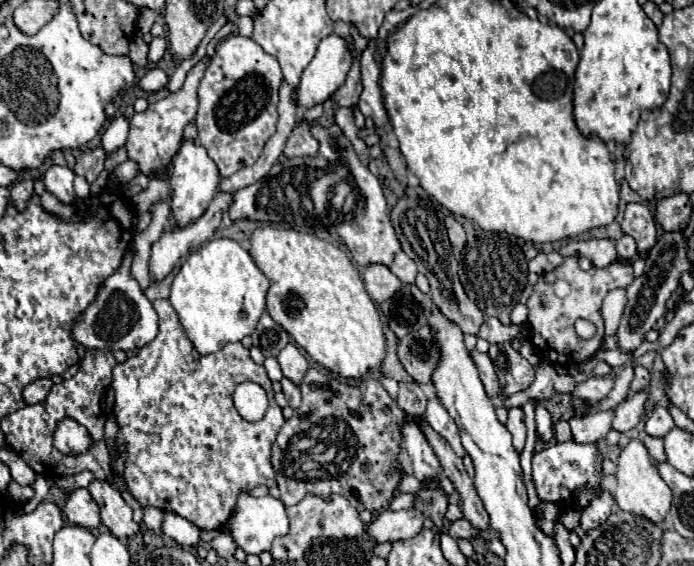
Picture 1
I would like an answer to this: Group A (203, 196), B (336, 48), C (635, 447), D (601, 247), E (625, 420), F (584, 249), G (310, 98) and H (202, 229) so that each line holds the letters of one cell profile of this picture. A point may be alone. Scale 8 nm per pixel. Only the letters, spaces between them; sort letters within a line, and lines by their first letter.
A
B G
C
D F
E
H

